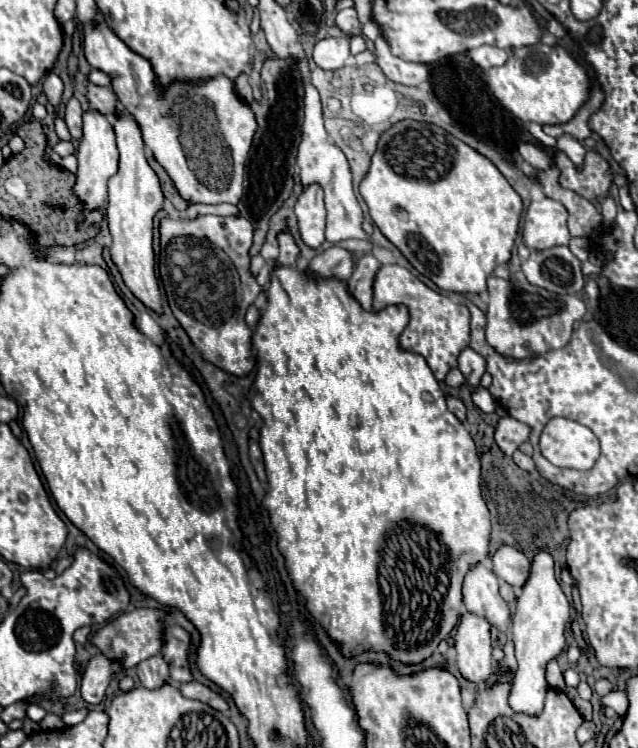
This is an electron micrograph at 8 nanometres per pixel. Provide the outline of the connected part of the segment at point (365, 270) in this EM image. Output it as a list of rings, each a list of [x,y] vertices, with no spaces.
[[[371,253],[361,255],[353,275],[347,281],[351,295],[361,303],[363,309],[373,307],[373,281],[375,281],[379,267],[381,267],[381,263]]]

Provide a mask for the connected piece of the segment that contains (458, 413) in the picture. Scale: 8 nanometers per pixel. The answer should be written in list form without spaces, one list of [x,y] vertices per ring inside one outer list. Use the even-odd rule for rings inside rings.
[[[445,395],[445,399],[447,399],[449,411],[451,411],[459,421],[465,421],[465,405],[463,405],[463,401],[461,401],[459,397],[455,397],[455,395]]]

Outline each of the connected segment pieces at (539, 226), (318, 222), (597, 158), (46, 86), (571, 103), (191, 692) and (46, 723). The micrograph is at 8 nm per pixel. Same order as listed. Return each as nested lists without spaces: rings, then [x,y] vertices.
[[[545,197],[543,201],[533,201],[523,221],[523,241],[529,249],[549,249],[555,245],[567,245],[569,229],[567,229],[567,209],[563,207],[563,203],[549,197]]]
[[[309,185],[297,197],[295,215],[299,219],[301,239],[309,247],[319,247],[325,241],[325,203],[319,185]]]
[[[561,151],[555,155],[553,163],[557,165],[561,177],[559,185],[563,189],[571,189],[577,195],[593,201],[597,197],[605,197],[613,185],[613,171],[609,163],[597,153],[587,151],[583,167],[577,169],[575,163]]]
[[[47,73],[43,77],[43,93],[49,99],[49,103],[59,105],[61,101],[61,93],[63,93],[63,81],[55,75],[55,73]]]
[[[537,43],[531,47],[513,49],[505,65],[487,71],[487,79],[497,101],[523,123],[565,123],[585,103],[585,97],[589,97],[587,69],[559,45],[549,47],[545,43]]]
[[[191,681],[191,683],[183,683],[179,689],[181,689],[181,693],[183,693],[185,697],[189,697],[189,699],[197,699],[197,701],[203,701],[203,703],[215,707],[215,709],[221,711],[221,713],[225,713],[225,711],[229,709],[225,697],[223,697],[221,693],[213,691],[211,687],[203,685],[203,683]]]
[[[47,713],[47,715],[43,717],[43,721],[39,723],[39,727],[41,727],[41,729],[63,729],[65,723],[63,723],[61,715],[57,715],[57,713]]]

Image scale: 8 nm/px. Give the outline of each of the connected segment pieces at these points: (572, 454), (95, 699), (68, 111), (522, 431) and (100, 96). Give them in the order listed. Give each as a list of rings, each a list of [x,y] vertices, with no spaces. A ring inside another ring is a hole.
[[[555,417],[547,423],[547,441],[557,441],[557,457],[567,457],[569,469],[591,469],[599,457],[599,441],[593,431],[573,419]]]
[[[101,653],[93,655],[85,667],[83,681],[81,681],[83,699],[93,705],[101,703],[109,683],[119,675],[119,671],[121,671],[119,661],[109,661],[107,657],[101,657]]]
[[[71,97],[69,99],[69,103],[65,105],[65,123],[67,123],[67,127],[69,127],[69,131],[71,131],[71,137],[73,139],[81,139],[81,115],[83,115],[83,109],[81,109],[81,103],[75,99],[75,97]]]
[[[509,415],[499,419],[497,429],[495,429],[495,441],[505,455],[511,457],[517,451],[517,447],[527,441],[527,437],[529,437],[529,427],[527,425],[519,423],[517,419],[513,419]]]
[[[89,81],[87,85],[87,99],[89,105],[101,113],[105,113],[107,117],[111,117],[117,111],[117,97],[113,95],[113,91],[109,87],[97,87]]]

